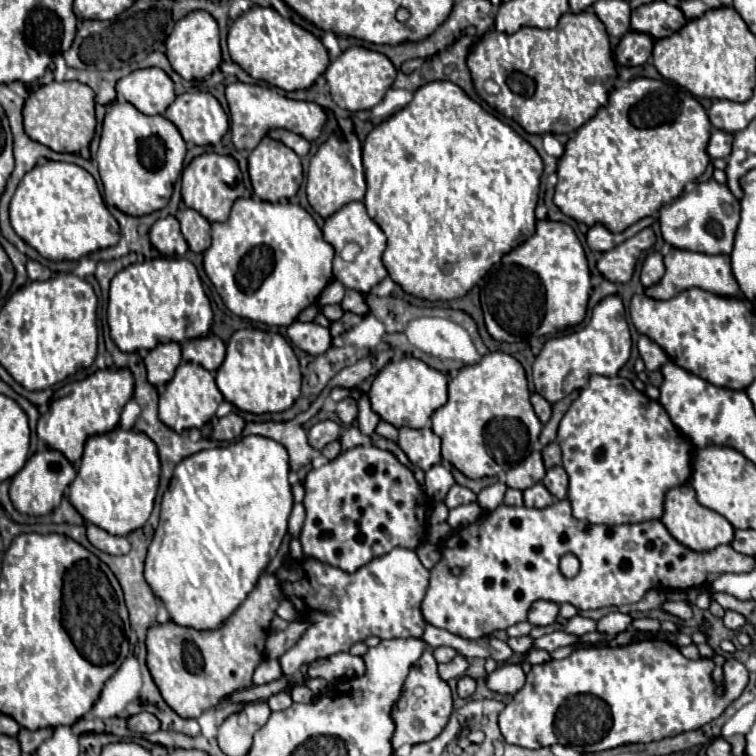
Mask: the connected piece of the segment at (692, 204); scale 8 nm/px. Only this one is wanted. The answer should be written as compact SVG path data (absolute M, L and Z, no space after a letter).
M714 179L698 183L694 191L678 197L668 209L660 209L660 231L666 243L678 249L700 251L708 255L728 255L732 251L736 225L740 221L740 201L730 193L726 185Z

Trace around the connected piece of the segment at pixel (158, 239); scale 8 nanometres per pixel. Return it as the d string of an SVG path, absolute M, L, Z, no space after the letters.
M168 215L158 219L150 229L152 245L166 257L182 257L188 251L188 243L180 233L180 223L176 217Z

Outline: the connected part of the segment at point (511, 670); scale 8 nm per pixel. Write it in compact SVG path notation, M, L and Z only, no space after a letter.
M518 663L502 665L486 677L486 687L500 695L514 695L525 684L526 674Z

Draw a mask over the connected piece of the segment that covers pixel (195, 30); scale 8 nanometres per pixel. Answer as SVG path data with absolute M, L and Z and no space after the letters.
M196 11L188 13L184 19L180 19L166 39L166 57L172 65L172 69L186 81L200 81L206 79L218 69L222 55L220 55L220 33L218 33L218 23L210 13Z

